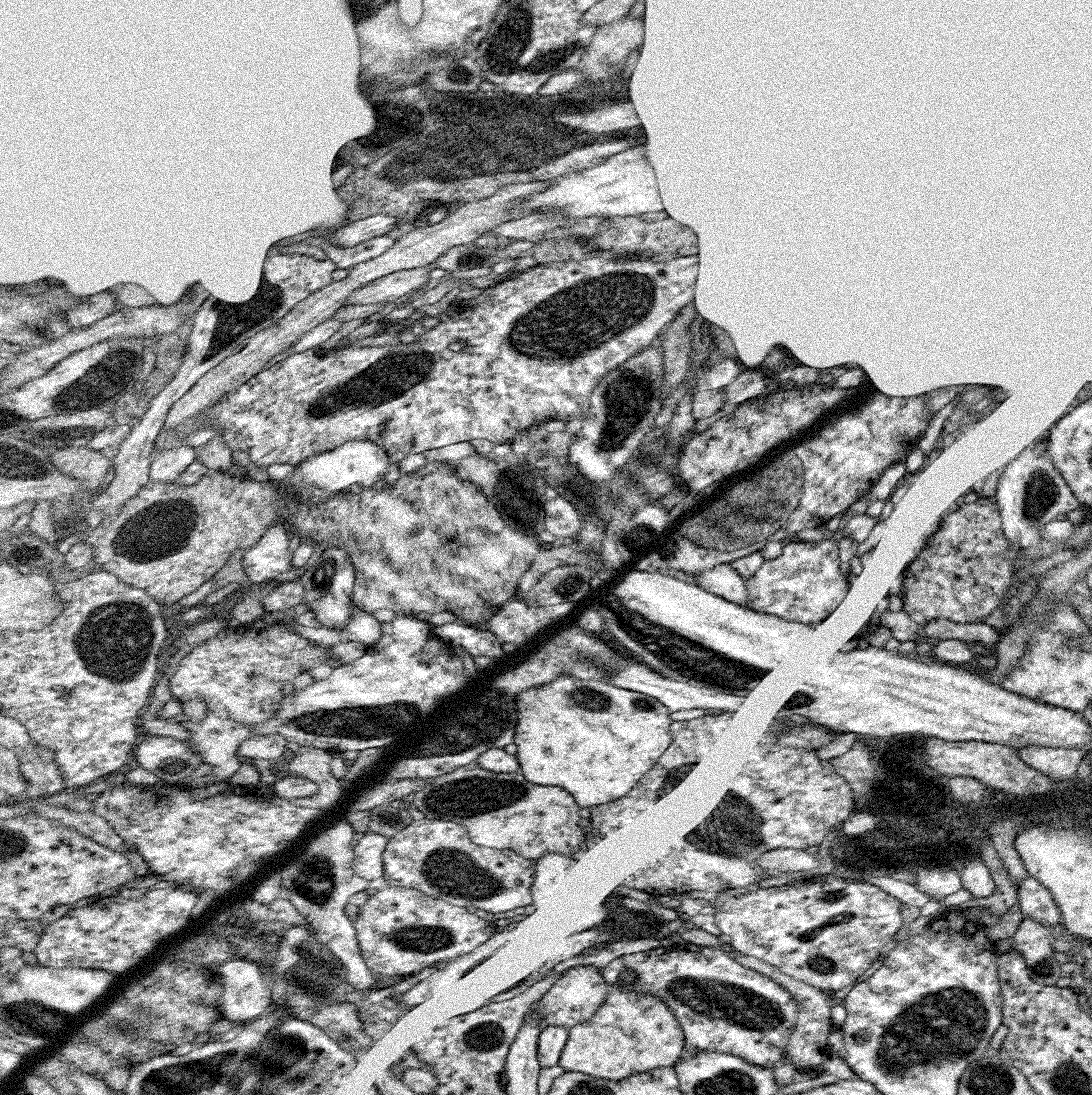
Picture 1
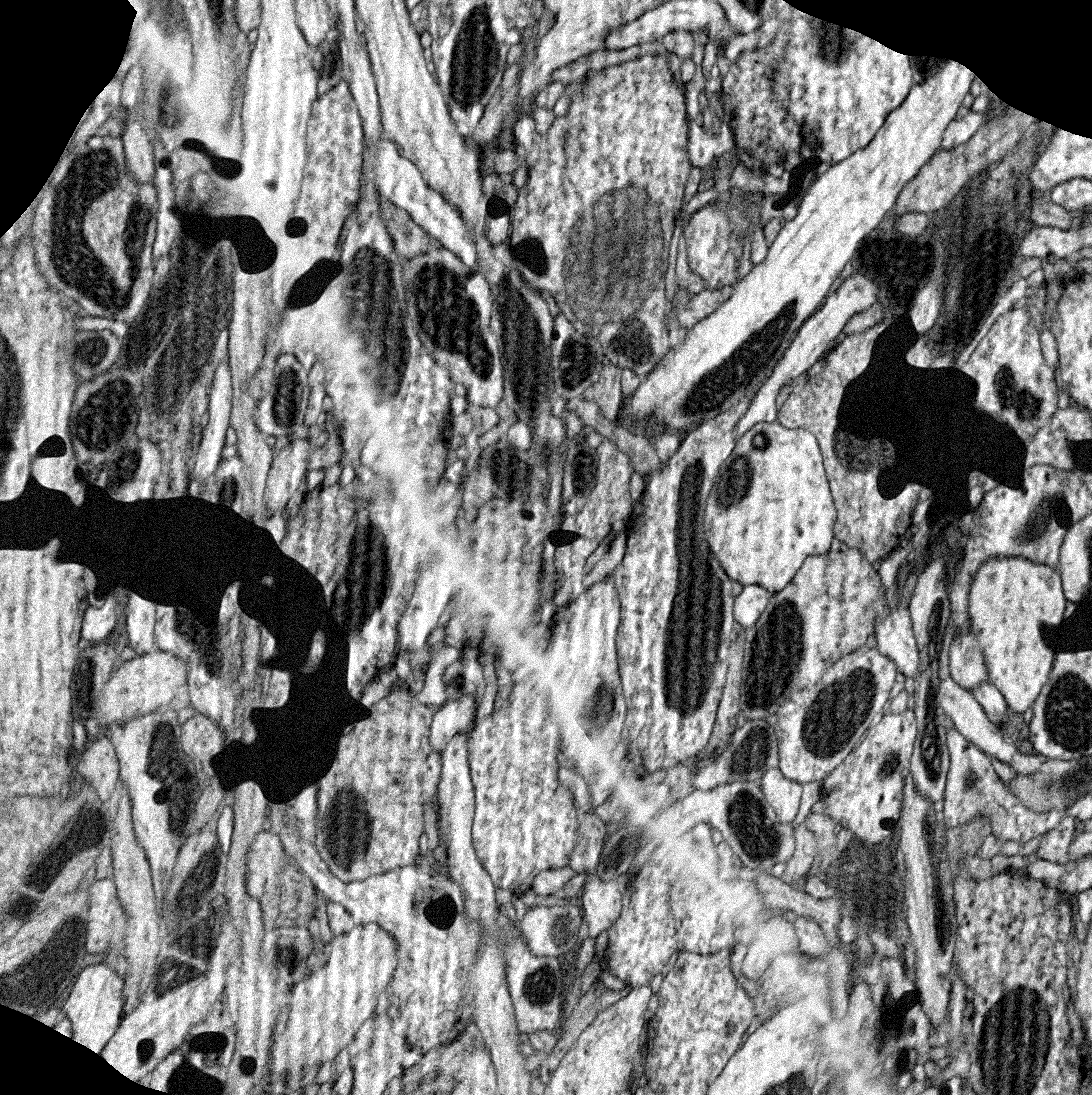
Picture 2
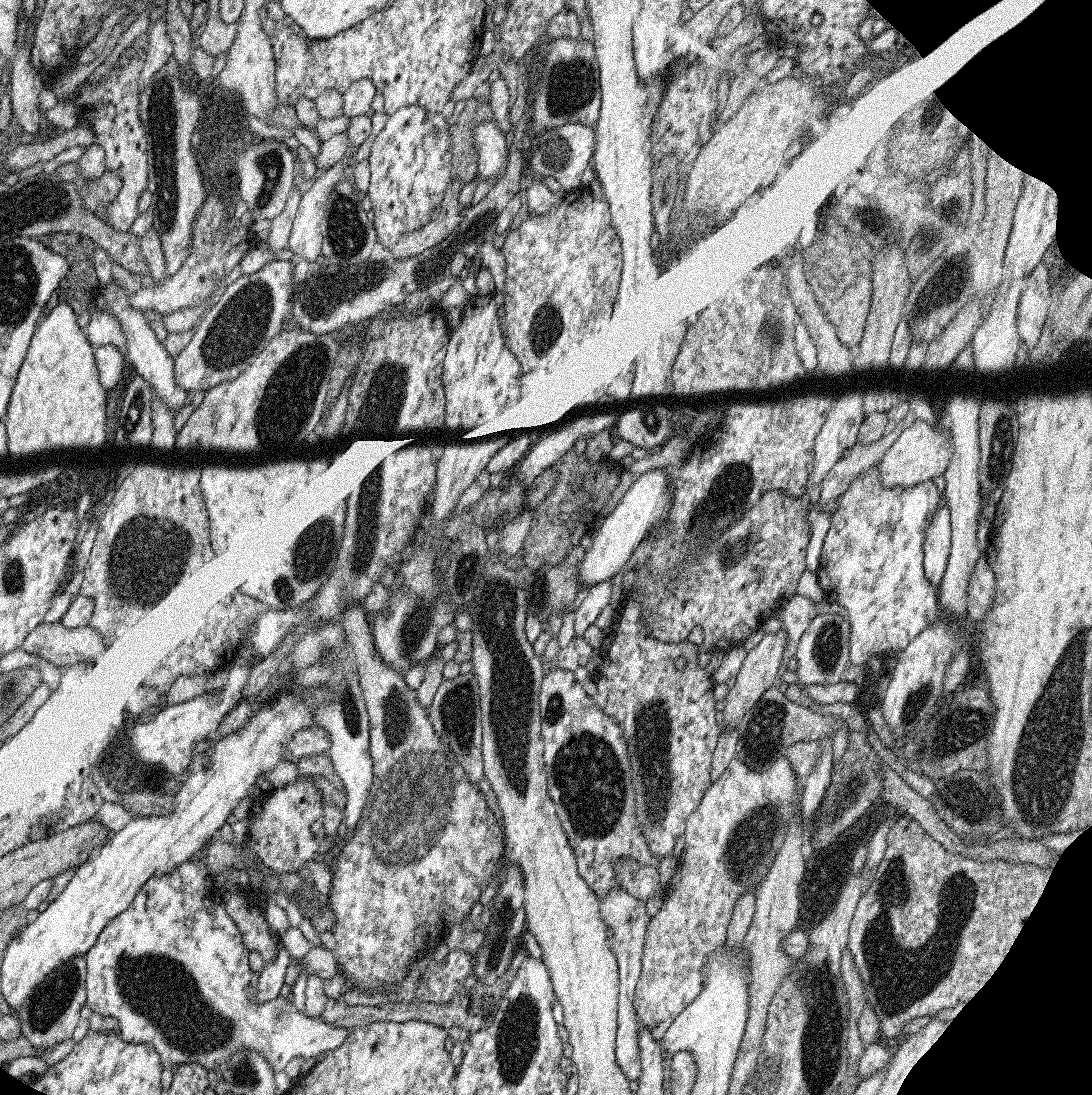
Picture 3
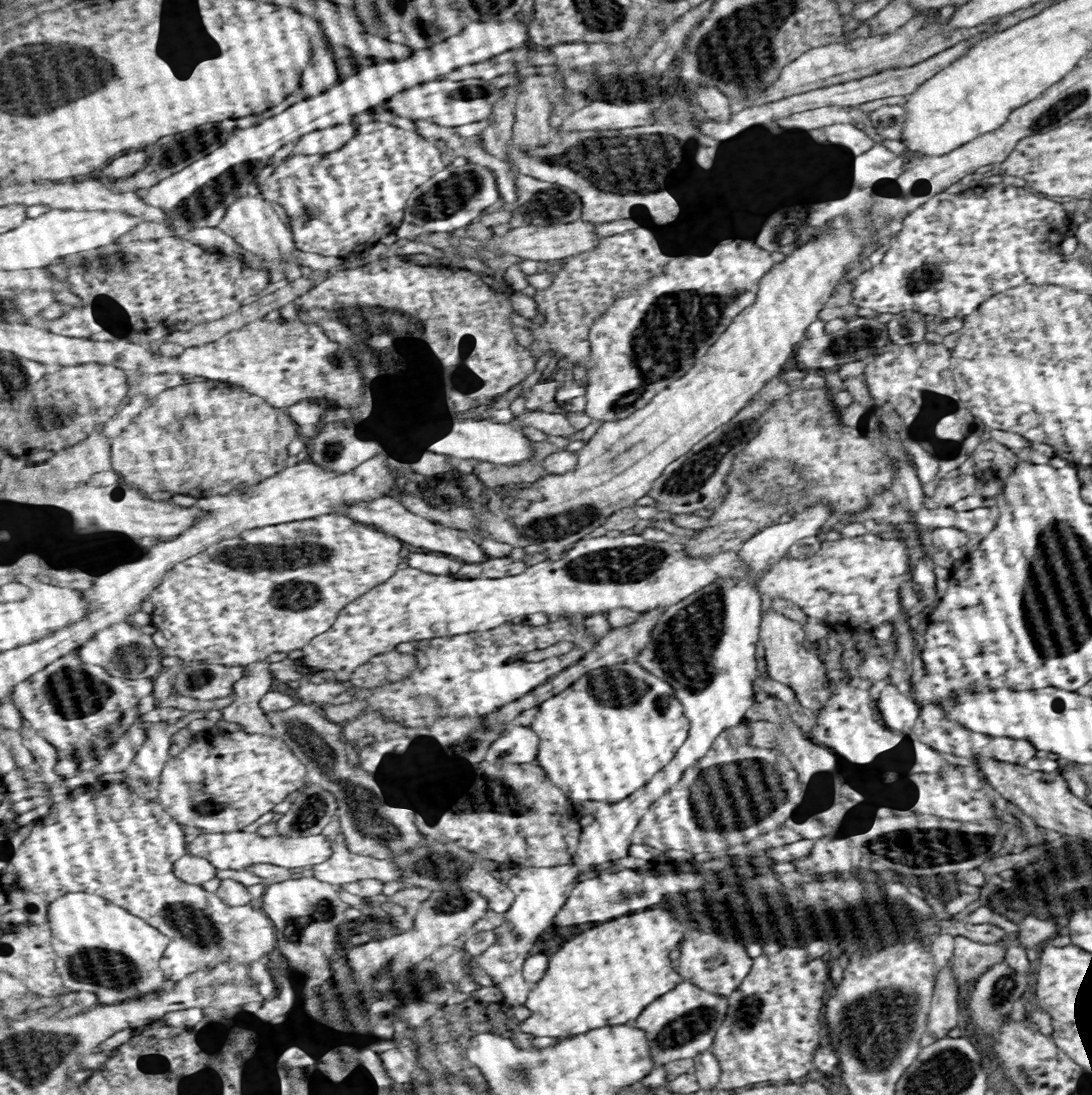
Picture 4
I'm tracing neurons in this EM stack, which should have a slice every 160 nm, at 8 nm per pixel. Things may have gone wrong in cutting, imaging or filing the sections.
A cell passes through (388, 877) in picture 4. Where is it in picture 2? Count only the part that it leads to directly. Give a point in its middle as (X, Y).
(797, 866)

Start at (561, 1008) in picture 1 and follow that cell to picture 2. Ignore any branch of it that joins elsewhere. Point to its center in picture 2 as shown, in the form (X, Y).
(968, 663)

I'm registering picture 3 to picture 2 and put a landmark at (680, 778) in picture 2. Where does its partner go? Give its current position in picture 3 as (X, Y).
(401, 285)

